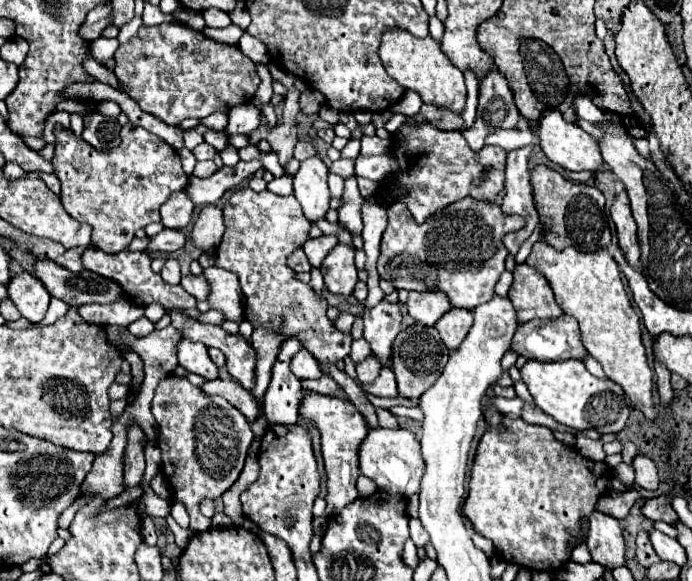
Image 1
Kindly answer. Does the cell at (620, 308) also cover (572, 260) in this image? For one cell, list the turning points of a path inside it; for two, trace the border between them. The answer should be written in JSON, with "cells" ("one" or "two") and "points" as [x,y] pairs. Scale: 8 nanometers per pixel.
{"cells":"one","points":[[592,285]]}

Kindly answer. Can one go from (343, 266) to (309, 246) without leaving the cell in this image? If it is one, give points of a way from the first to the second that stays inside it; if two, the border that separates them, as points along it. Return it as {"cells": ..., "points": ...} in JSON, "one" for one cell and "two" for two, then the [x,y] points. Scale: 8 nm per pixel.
{"cells":"two","points":[[320,268],[321,264],[323,263],[323,260],[327,257],[327,254],[329,254],[329,252],[338,243]]}

